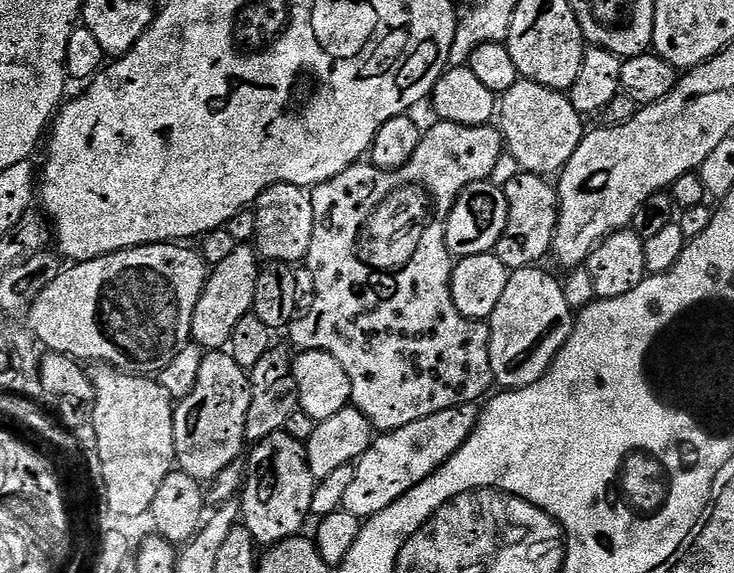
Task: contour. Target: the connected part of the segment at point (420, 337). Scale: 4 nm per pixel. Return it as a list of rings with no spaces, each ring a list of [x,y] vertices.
[[[443,122],[433,123],[433,128],[423,133],[418,142],[418,150],[414,150],[414,158],[410,158],[410,162],[406,162],[406,166],[401,168],[395,168],[392,172],[387,172],[381,168],[377,168],[375,164],[371,162],[361,162],[359,164],[352,164],[346,170],[342,170],[342,174],[338,174],[334,178],[330,178],[326,182],[316,185],[311,189],[310,195],[312,198],[312,205],[314,206],[314,238],[310,238],[310,250],[308,251],[308,258],[306,261],[306,267],[308,272],[312,275],[312,288],[316,291],[316,297],[312,300],[312,305],[308,308],[308,313],[297,315],[296,319],[292,321],[290,325],[290,333],[292,332],[292,340],[297,344],[297,349],[309,352],[310,350],[322,350],[323,352],[329,352],[334,354],[334,358],[338,358],[338,362],[342,362],[342,366],[346,370],[346,374],[350,378],[352,383],[352,398],[351,403],[362,414],[366,414],[366,418],[373,426],[373,429],[377,433],[383,434],[385,432],[393,432],[398,430],[402,426],[410,426],[410,422],[418,422],[418,418],[430,418],[430,414],[438,414],[438,410],[450,410],[451,408],[457,408],[459,404],[476,404],[479,401],[479,396],[487,390],[488,387],[493,387],[494,381],[492,378],[492,371],[490,370],[490,350],[488,349],[488,325],[487,323],[478,320],[468,320],[462,314],[458,314],[458,306],[454,306],[454,298],[452,297],[452,266],[454,263],[454,257],[448,253],[448,247],[446,246],[446,222],[448,221],[448,215],[450,210],[454,206],[454,202],[458,198],[458,194],[462,194],[464,187],[458,186],[456,180],[452,180],[456,174],[450,174],[452,170],[486,170],[488,177],[491,177],[494,166],[498,162],[498,158],[505,155],[506,149],[504,147],[504,137],[500,134],[499,127],[489,126],[483,124],[475,128],[474,126],[458,126],[457,124],[445,124]]]

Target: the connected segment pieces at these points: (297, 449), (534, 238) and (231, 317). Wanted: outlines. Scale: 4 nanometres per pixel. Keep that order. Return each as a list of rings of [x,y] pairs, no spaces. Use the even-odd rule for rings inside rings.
[[[278,431],[253,443],[247,456],[248,481],[244,484],[242,495],[243,527],[250,530],[260,546],[281,544],[291,536],[301,535],[305,531],[304,523],[310,520],[318,483],[308,465],[307,447],[301,441],[290,438],[287,432]]]
[[[521,170],[510,182],[502,185],[508,203],[508,221],[502,238],[494,249],[496,257],[510,270],[530,268],[552,251],[554,234],[560,217],[560,197],[557,189],[548,185],[543,176]]]
[[[244,242],[237,243],[236,249],[222,262],[211,265],[192,323],[192,340],[201,348],[224,350],[231,345],[234,326],[238,326],[238,322],[242,322],[242,318],[252,312],[261,267],[262,260],[255,247]]]

